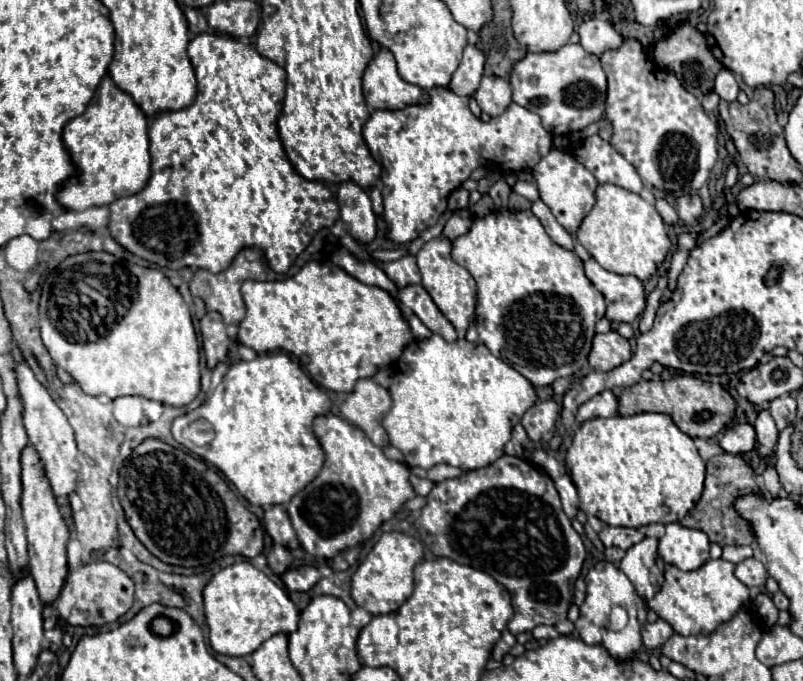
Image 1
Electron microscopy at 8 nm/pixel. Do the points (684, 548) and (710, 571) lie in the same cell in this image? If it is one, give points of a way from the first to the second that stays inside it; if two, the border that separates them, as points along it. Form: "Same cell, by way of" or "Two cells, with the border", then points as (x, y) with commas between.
Two cells, with the border (665, 565), (673, 565), (681, 570), (692, 572), (701, 568), (710, 559)

